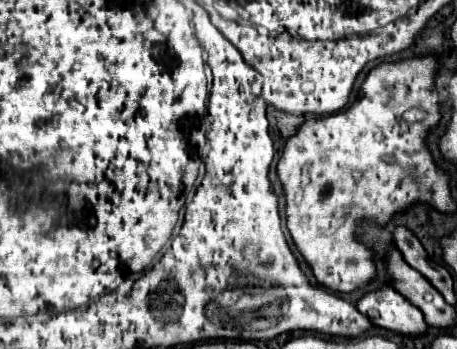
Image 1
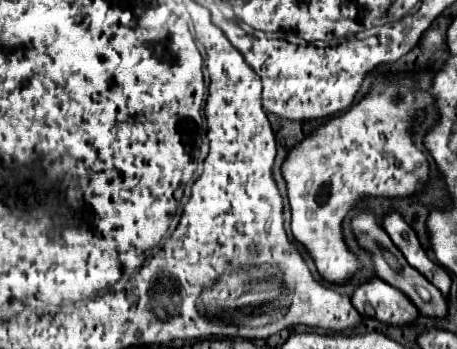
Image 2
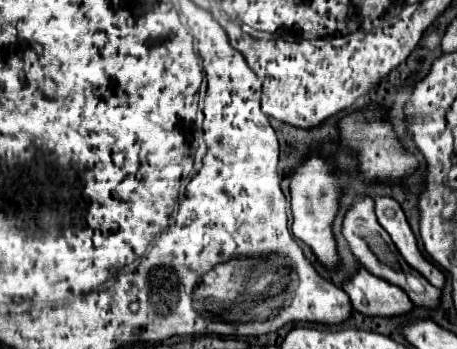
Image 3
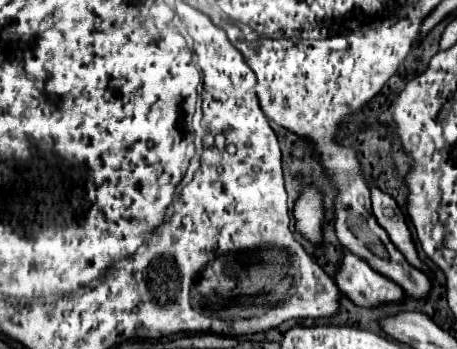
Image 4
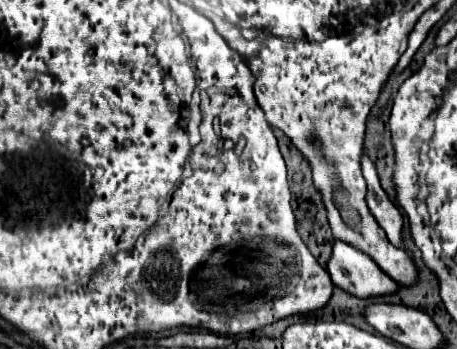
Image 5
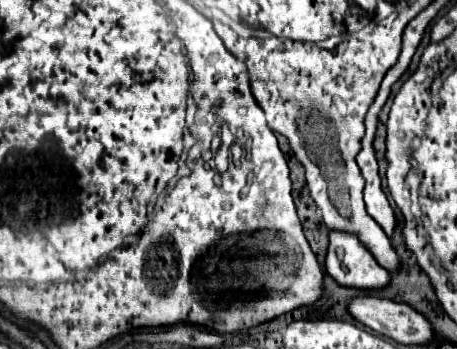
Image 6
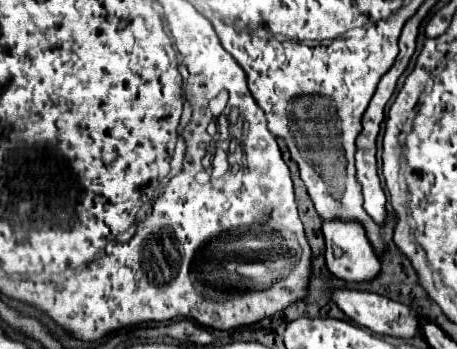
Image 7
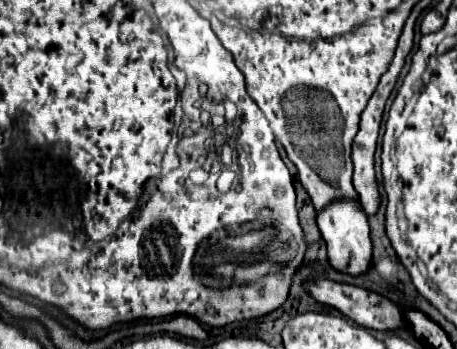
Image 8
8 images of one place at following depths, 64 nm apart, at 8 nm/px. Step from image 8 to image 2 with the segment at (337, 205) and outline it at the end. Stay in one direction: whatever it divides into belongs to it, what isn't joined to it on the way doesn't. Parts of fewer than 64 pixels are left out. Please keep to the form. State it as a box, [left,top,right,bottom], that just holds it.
[352,278,418,324]

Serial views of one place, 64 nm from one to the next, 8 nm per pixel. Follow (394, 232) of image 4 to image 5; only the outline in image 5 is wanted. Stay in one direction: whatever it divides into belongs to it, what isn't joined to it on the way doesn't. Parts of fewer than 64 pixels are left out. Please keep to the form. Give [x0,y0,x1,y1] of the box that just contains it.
[360,152,402,248]

